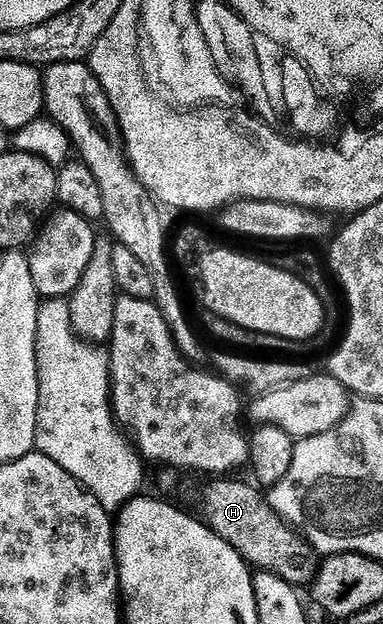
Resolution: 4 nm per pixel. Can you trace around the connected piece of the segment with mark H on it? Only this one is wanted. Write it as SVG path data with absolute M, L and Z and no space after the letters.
M236 479L205 480L208 482L200 489L200 520L226 539L226 543L230 543L230 547L234 547L253 570L281 577L295 587L311 586L322 568L321 554L272 510L267 496L255 484L232 480Z

